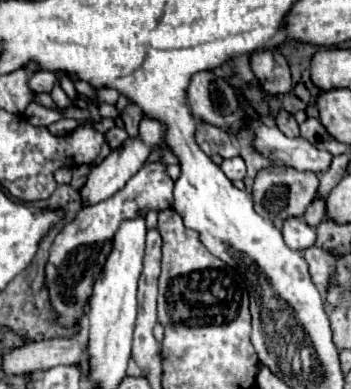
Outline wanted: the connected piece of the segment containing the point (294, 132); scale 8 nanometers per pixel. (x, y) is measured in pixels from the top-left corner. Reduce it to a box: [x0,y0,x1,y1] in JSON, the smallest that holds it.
[276,109,300,137]

